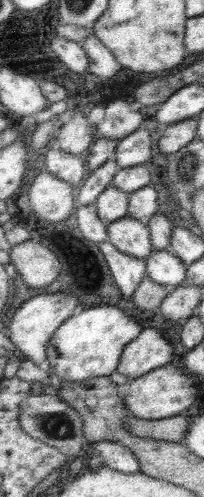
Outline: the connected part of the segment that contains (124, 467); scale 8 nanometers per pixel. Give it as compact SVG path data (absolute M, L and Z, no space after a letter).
M97 441L85 446L87 455L93 453L100 454L104 458L103 466L115 469L117 472L124 474L138 474L140 471L140 463L130 449L124 445L109 441Z

